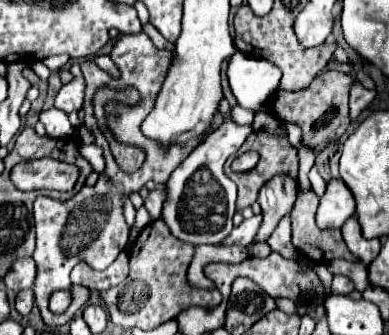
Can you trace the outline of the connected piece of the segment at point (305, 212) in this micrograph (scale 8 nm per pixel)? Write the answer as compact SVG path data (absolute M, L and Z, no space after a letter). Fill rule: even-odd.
M296 186L296 202L290 214L292 222L292 244L298 252L302 252L306 258L312 262L332 262L332 260L350 260L358 262L358 258L346 248L340 228L330 228L330 230L320 230L314 222L316 208L318 208L318 196L310 188L306 192Z

